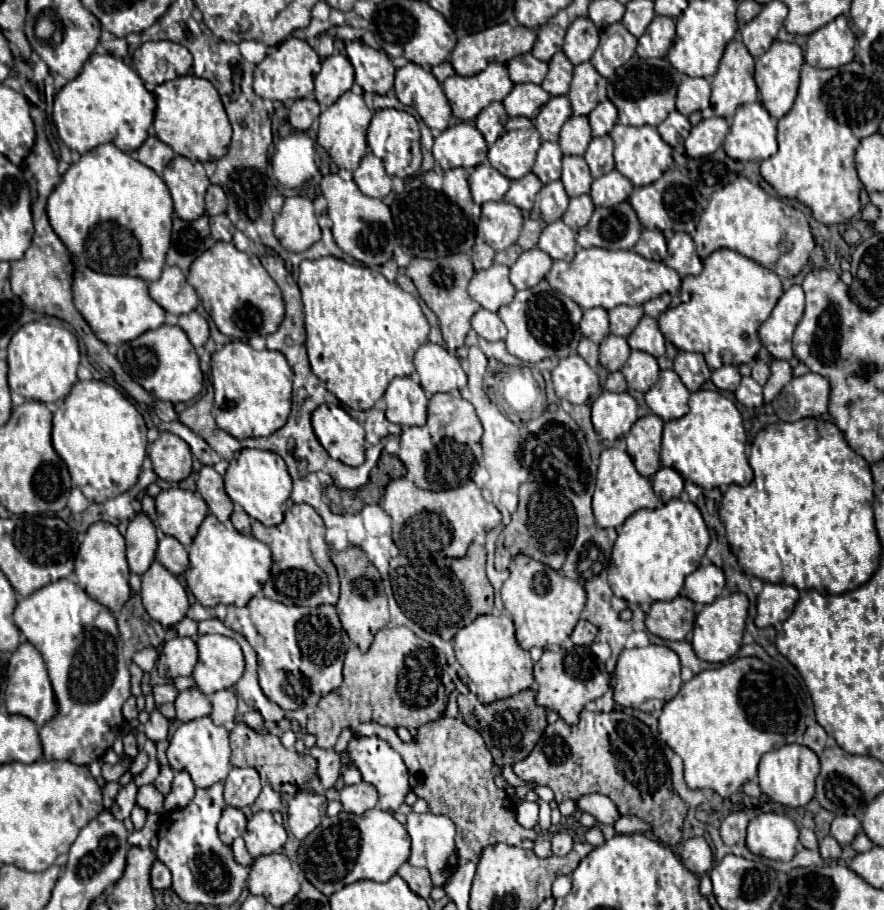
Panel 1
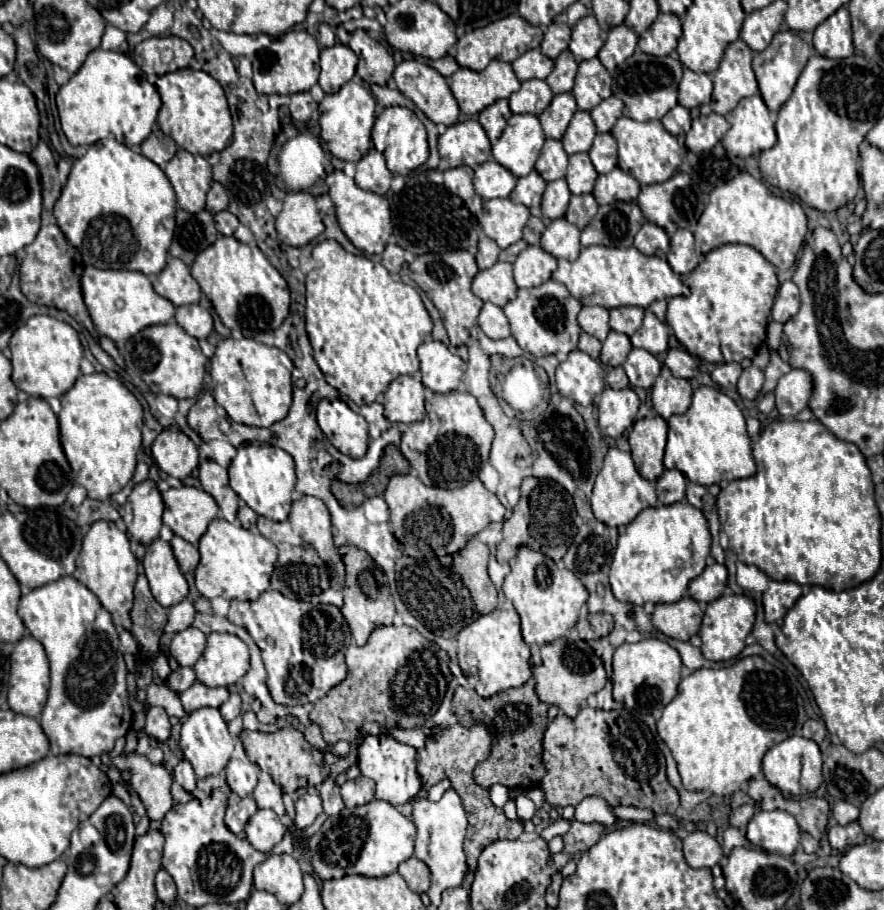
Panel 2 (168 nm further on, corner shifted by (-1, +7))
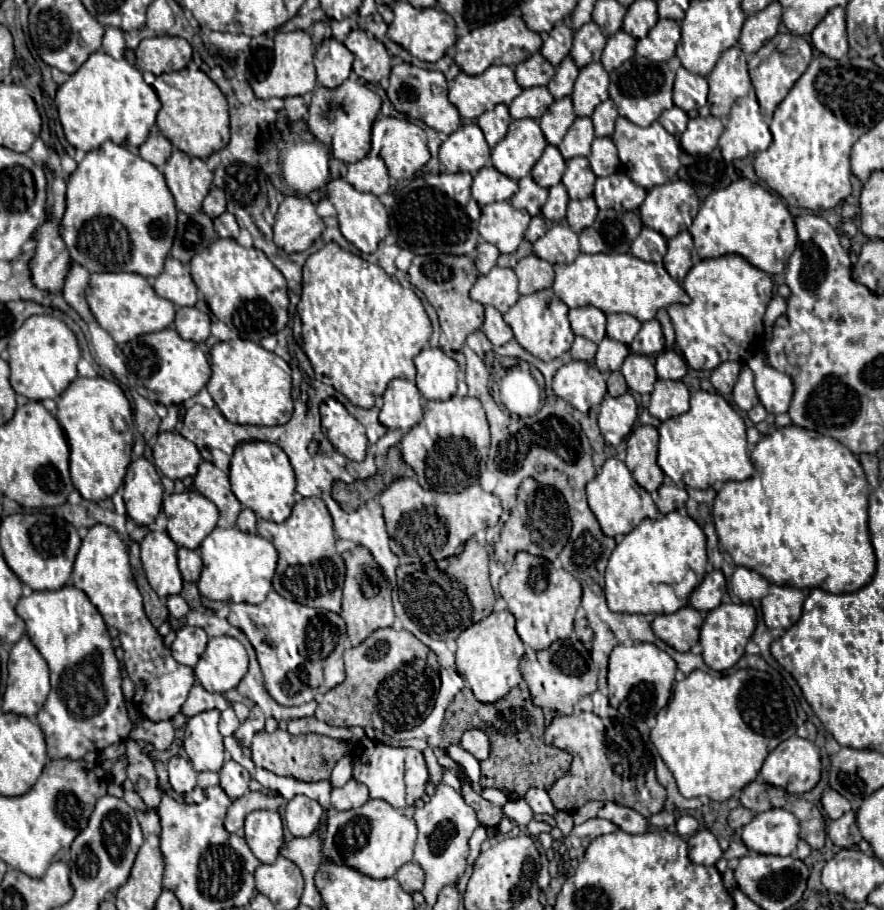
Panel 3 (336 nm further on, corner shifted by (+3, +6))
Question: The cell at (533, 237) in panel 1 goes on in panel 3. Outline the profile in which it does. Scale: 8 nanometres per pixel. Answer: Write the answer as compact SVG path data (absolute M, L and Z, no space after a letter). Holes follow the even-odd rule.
M539 215L539 217L533 217L533 219L531 219L531 223L529 223L529 229L527 229L527 233L525 233L525 239L527 239L527 241L531 241L531 243L535 243L535 241L537 241L537 237L545 235L545 231L547 231L545 219L543 219L541 215Z

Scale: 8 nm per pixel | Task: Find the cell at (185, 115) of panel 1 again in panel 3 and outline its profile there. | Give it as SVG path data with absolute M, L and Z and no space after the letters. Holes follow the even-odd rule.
M181 69L175 73L165 73L155 79L153 87L163 105L157 115L157 125L171 145L191 157L207 159L211 153L221 151L229 143L227 99L203 71Z

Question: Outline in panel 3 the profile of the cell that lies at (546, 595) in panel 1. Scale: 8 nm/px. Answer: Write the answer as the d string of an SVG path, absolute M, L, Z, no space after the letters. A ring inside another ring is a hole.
M517 553L513 567L499 581L499 593L515 617L519 637L531 649L547 649L553 641L571 635L575 611L581 605L581 583L569 571L555 569L543 557Z

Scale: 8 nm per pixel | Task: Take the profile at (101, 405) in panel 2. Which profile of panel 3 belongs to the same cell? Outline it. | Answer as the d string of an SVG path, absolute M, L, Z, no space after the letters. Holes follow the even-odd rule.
M77 377L57 399L57 419L65 429L71 457L71 479L83 499L109 499L125 479L133 447L133 415L121 387L103 377Z

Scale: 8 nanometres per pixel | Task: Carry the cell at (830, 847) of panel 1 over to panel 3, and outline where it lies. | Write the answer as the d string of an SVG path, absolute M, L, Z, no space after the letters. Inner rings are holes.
M851 809L843 817L831 821L827 827L827 835L837 847L857 847L863 837L855 821L855 811Z

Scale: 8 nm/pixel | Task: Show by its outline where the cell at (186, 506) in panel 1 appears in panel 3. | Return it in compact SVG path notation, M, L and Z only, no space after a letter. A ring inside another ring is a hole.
M197 491L173 493L163 501L163 511L169 519L169 537L185 549L197 549L201 541L217 527L219 511Z

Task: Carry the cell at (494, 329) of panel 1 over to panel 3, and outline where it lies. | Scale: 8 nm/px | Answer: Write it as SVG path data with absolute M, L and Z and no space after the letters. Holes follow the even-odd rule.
M485 307L485 323L481 331L489 337L493 345L505 345L507 341L513 339L511 327L503 321L503 315L493 307Z

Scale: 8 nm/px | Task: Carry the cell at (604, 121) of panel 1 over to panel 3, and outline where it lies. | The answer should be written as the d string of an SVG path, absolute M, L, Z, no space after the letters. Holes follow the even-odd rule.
M611 99L603 101L595 113L591 115L591 121L595 125L595 135L597 137L611 137L613 135L613 129L615 129L615 121L617 121L619 113L617 113L617 107L613 105Z

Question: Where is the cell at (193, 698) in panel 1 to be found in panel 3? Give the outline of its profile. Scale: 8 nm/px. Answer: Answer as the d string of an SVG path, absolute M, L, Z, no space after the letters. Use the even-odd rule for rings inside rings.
M199 683L193 685L193 689L189 691L189 697L187 701L183 703L181 707L181 713L185 717L193 717L197 713L203 713L203 711L209 711L209 709L227 709L229 707L229 701L221 695L221 693L209 693L205 691Z

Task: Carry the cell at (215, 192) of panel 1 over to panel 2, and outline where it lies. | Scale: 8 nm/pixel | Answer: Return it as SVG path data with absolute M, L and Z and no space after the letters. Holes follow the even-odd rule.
M213 182L211 188L209 188L209 192L207 192L207 210L211 214L217 214L217 212L225 210L227 204L229 204L229 200L227 200L225 188L219 182Z

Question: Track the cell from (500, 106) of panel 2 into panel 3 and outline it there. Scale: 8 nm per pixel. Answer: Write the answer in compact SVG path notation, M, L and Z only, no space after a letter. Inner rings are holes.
M497 105L495 109L485 111L477 119L477 125L485 133L485 139L491 147L495 147L497 141L501 141L505 137L509 123L511 123L511 115L509 115L509 109L505 105Z

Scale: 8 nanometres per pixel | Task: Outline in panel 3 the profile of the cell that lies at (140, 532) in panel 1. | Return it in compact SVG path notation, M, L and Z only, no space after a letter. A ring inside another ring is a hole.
M145 457L131 461L123 487L127 515L139 525L151 525L161 511L161 497L163 485L155 465Z

